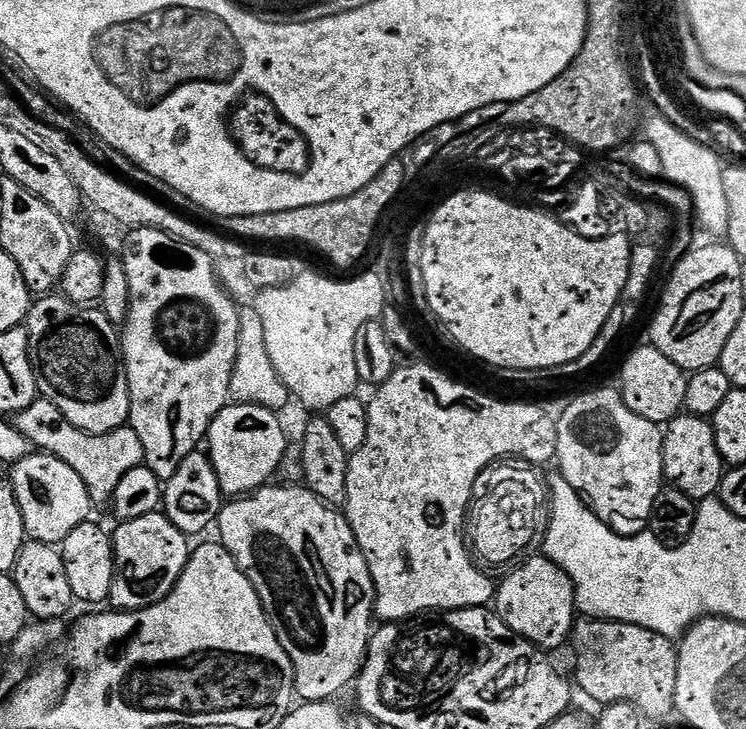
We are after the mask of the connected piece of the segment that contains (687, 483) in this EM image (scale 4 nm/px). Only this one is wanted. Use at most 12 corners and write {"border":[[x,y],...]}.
{"border":[[681,414],[663,434],[665,481],[697,502],[726,465],[711,423]]}

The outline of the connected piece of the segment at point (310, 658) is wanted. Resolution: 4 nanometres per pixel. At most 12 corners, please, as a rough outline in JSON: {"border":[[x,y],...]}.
{"border":[[307,486],[220,509],[218,540],[331,701],[364,667],[376,591]]}

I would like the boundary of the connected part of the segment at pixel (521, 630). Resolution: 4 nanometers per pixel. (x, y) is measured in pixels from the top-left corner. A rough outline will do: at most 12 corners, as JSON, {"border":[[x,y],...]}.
{"border":[[543,554],[494,597],[496,615],[548,654],[569,643],[576,587]]}

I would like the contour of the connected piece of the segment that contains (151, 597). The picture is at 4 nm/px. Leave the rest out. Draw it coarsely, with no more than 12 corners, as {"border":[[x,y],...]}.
{"border":[[163,511],[112,536],[110,604],[148,608],[174,590],[190,540]]}

